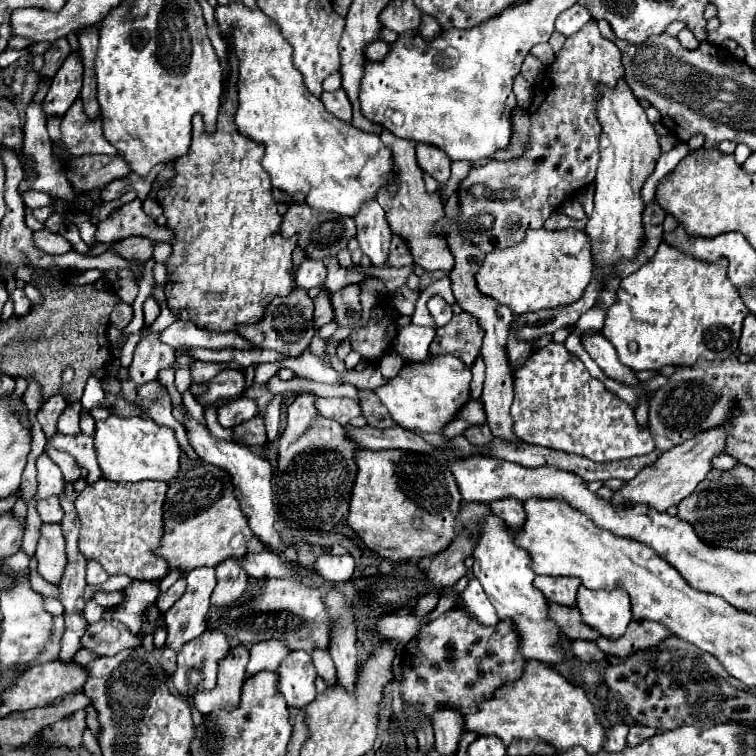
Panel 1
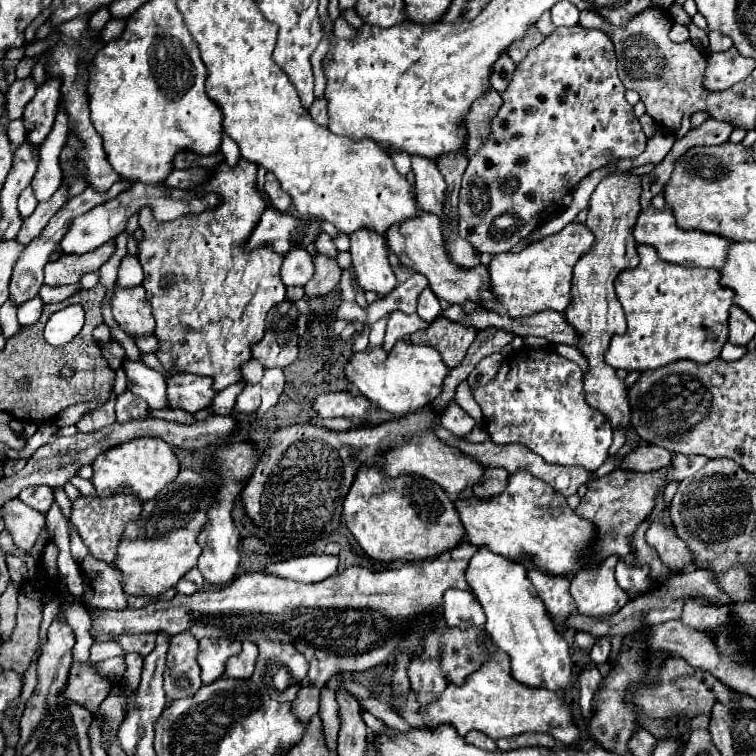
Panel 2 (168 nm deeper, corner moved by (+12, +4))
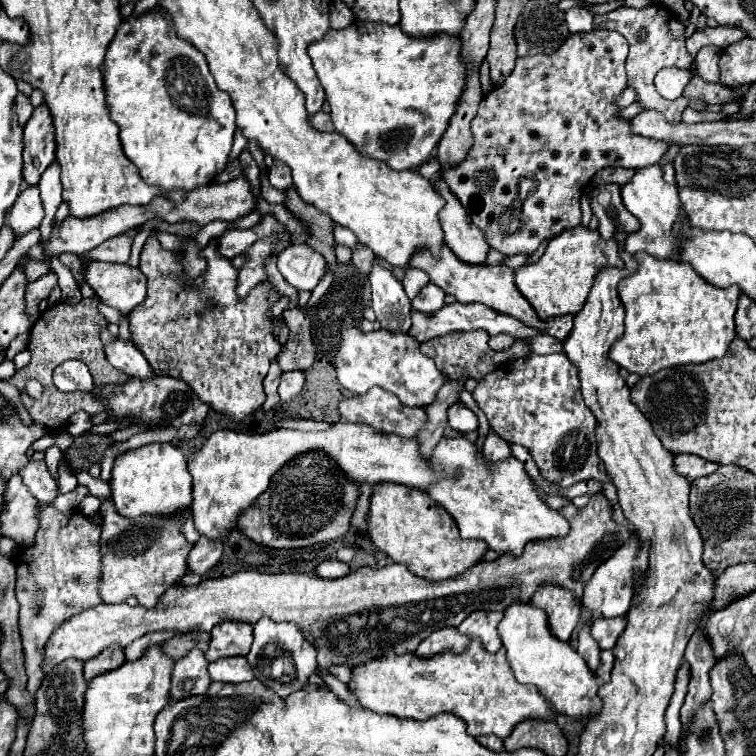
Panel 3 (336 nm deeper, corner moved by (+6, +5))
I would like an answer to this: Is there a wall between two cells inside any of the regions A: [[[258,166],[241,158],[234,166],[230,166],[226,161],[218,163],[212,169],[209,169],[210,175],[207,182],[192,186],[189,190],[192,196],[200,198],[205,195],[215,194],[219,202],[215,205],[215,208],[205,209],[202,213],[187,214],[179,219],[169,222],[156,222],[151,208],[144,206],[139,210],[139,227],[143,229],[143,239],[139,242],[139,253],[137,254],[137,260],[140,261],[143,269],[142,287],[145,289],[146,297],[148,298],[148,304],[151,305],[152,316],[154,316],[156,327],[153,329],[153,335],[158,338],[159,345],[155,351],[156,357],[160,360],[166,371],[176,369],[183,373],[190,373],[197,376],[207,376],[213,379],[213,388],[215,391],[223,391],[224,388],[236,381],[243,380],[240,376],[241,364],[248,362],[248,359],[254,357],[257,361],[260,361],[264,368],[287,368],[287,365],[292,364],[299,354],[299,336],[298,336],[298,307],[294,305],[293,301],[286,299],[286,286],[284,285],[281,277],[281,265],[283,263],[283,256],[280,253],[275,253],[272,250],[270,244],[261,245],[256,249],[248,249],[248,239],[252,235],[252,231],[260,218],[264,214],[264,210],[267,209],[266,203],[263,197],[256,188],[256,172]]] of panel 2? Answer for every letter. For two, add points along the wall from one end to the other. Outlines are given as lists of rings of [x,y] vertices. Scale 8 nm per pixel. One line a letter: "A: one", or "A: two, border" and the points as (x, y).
A: two, border (285, 297), (266, 314), (263, 333), (250, 347), (250, 354), (252, 356)

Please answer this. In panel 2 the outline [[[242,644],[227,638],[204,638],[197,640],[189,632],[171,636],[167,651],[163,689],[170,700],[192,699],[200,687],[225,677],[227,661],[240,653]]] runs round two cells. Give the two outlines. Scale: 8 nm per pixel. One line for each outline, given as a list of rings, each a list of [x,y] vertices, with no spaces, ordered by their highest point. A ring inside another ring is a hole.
[[[189,632],[171,636],[163,674],[165,698],[192,699],[203,687],[199,653],[200,642]]]
[[[204,638],[199,640],[198,663],[201,667],[203,686],[225,677],[227,661],[240,653],[242,644],[227,638]]]

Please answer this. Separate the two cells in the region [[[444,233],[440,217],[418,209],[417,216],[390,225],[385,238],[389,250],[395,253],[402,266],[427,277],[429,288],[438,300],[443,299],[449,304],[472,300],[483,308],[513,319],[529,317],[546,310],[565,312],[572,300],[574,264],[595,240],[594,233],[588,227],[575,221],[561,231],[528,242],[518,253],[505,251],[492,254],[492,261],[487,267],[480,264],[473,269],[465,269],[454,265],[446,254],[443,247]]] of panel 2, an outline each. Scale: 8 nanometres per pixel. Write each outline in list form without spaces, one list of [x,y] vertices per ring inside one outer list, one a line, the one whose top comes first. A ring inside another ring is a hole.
[[[418,209],[417,216],[390,225],[385,232],[385,238],[389,250],[395,253],[402,266],[427,277],[429,288],[438,300],[443,299],[449,304],[461,304],[463,301],[472,300],[481,304],[480,293],[487,291],[490,285],[487,267],[480,264],[473,269],[465,269],[454,265],[443,247],[444,233],[445,231],[441,230],[440,217]]]
[[[578,221],[543,237],[528,242],[522,251],[492,254],[488,264],[490,285],[480,293],[481,306],[496,313],[513,317],[529,317],[546,310],[565,312],[572,300],[573,267],[583,253],[594,244],[594,233]]]

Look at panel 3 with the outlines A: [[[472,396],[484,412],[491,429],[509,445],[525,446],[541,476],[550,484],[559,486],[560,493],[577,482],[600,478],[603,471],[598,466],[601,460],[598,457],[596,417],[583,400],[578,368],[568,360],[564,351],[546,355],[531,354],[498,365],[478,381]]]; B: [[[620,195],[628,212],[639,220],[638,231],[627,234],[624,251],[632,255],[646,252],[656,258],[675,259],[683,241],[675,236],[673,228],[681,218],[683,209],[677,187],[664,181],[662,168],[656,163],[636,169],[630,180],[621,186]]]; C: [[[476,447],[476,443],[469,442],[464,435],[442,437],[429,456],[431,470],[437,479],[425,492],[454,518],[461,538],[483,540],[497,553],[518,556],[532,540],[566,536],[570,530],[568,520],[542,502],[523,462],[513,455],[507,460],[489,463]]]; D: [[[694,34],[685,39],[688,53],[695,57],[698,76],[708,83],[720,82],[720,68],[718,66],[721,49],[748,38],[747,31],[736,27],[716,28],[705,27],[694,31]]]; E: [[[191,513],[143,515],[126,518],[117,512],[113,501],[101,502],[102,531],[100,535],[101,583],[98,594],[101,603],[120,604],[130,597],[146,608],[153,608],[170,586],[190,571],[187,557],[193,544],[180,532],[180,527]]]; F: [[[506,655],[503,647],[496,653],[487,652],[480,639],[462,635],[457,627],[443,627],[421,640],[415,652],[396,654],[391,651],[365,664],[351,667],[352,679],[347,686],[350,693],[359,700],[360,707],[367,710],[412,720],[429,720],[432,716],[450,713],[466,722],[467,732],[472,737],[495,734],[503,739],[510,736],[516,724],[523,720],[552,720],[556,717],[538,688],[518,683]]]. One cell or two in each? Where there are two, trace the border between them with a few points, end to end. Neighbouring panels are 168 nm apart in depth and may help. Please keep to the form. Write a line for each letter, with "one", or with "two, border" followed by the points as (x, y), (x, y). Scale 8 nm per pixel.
A: one
B: one
C: one
D: two, border (720, 49), (716, 45), (706, 45), (695, 56)
E: one
F: two, border (471, 639), (464, 650), (460, 652), (444, 650), (427, 658), (421, 658), (414, 654)

